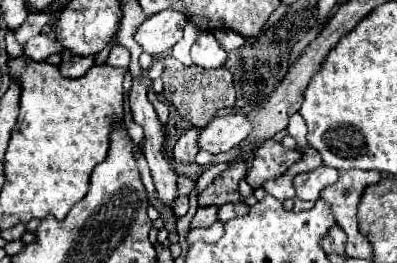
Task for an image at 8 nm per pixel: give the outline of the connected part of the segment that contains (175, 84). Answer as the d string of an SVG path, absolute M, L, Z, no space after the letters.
M172 56L164 58L164 72L162 72L162 82L164 82L164 98L176 108L176 112L188 120L192 126L202 128L218 110L232 108L236 102L236 90L232 82L232 74L220 66L214 70L206 70L200 66L182 66L178 60Z

